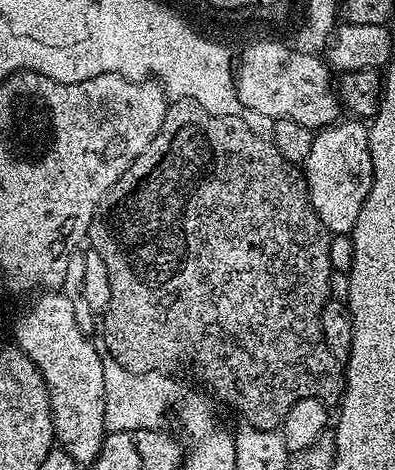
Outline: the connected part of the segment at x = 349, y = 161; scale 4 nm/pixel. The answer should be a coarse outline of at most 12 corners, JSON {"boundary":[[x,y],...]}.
{"boundary":[[367,124],[315,134],[304,164],[316,217],[353,232],[374,180]]}

